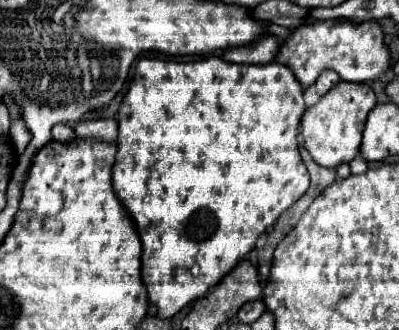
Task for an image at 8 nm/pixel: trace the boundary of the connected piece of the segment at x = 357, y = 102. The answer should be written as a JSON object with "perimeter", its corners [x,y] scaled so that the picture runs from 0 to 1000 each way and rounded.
{"perimeter":[[[852,245],[792,318],[767,330],[752,367],[752,397],[762,409],[762,445],[782,482],[807,506],[847,506],[857,494],[877,494],[902,464],[917,348],[937,318],[942,288],[922,258]]]}

